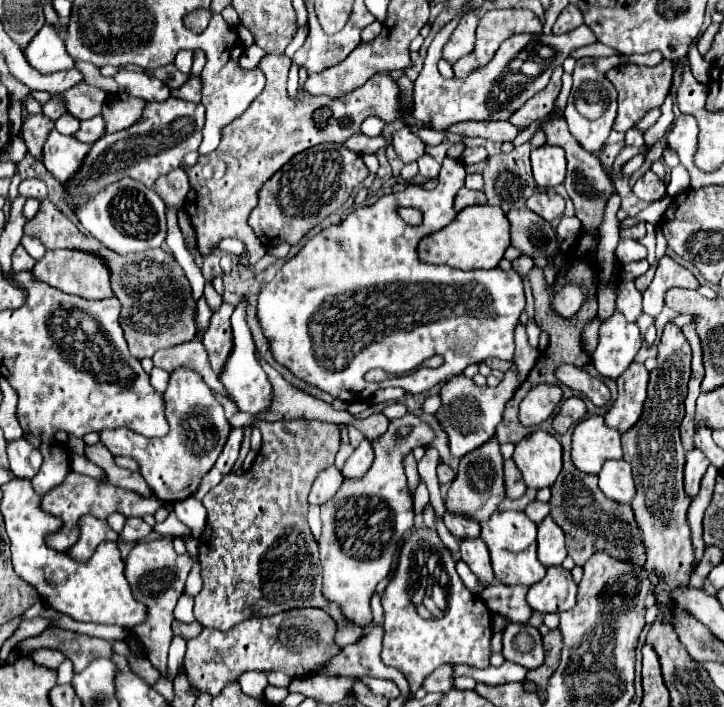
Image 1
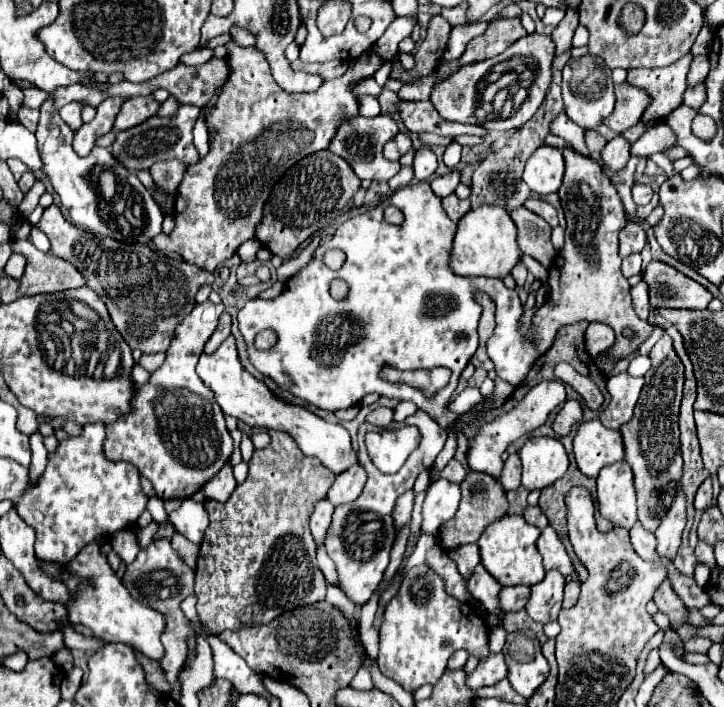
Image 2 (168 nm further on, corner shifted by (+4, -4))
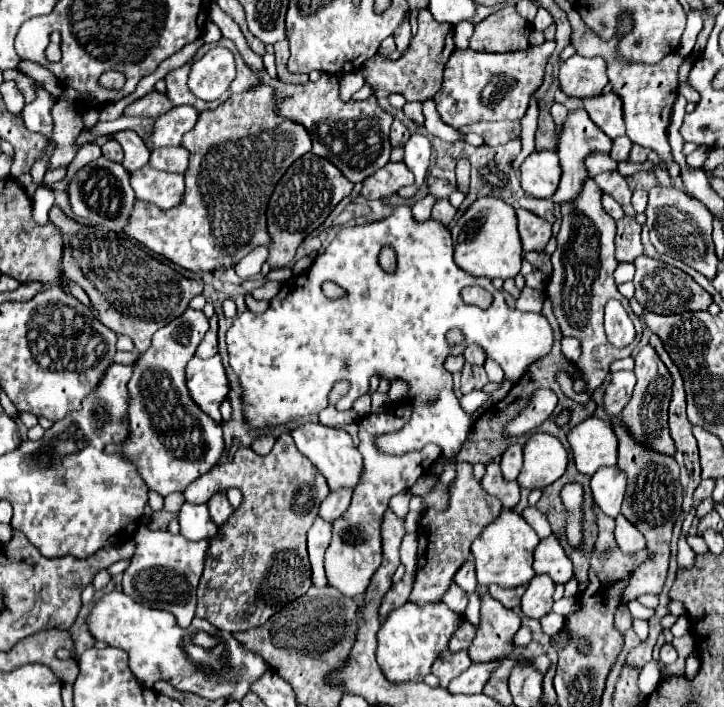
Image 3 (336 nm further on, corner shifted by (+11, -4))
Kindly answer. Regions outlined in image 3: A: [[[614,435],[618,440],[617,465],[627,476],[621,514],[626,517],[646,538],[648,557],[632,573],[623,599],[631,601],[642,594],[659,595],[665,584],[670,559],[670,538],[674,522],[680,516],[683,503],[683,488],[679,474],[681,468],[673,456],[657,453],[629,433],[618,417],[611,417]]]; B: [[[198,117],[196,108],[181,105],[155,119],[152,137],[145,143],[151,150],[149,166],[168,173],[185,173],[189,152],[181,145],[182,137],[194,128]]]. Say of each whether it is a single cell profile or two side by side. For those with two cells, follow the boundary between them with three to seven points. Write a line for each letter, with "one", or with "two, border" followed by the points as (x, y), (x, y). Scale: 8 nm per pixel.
A: one
B: two, border (181, 145), (166, 145), (155, 147), (151, 150)

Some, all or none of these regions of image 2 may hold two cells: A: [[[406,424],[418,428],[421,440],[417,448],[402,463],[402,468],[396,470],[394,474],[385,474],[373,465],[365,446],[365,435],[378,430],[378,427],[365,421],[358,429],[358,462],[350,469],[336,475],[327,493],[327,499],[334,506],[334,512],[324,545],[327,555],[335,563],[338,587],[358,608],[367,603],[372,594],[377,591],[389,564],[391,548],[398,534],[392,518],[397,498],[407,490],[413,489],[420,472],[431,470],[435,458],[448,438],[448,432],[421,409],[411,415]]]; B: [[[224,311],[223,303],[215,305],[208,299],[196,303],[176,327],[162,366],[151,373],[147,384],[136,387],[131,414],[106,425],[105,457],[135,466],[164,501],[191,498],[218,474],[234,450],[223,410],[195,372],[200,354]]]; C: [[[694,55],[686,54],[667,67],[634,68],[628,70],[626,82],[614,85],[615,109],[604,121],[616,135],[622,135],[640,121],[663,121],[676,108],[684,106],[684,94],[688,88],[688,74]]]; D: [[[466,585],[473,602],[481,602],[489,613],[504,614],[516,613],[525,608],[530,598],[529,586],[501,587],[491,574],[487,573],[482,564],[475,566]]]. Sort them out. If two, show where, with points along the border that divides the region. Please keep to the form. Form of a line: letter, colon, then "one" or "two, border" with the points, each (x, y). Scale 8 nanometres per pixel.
A: two, border (359, 461), (367, 471), (367, 477), (360, 493), (353, 500), (334, 506)
B: one
C: two, border (626, 82), (628, 81), (641, 88), (651, 99), (640, 117), (641, 120)
D: two, border (501, 587), (497, 595), (497, 603), (498, 608), (503, 614)

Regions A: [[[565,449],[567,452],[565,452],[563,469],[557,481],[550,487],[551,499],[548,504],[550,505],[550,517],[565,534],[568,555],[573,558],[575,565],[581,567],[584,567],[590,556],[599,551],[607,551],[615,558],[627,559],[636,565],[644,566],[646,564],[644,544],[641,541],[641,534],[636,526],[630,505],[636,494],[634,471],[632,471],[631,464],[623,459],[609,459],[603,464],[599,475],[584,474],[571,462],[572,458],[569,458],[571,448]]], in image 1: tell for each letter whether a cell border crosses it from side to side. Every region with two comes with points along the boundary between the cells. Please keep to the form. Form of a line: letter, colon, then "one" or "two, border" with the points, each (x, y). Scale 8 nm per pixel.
A: two, border (598, 475), (598, 487), (609, 499), (629, 504)

